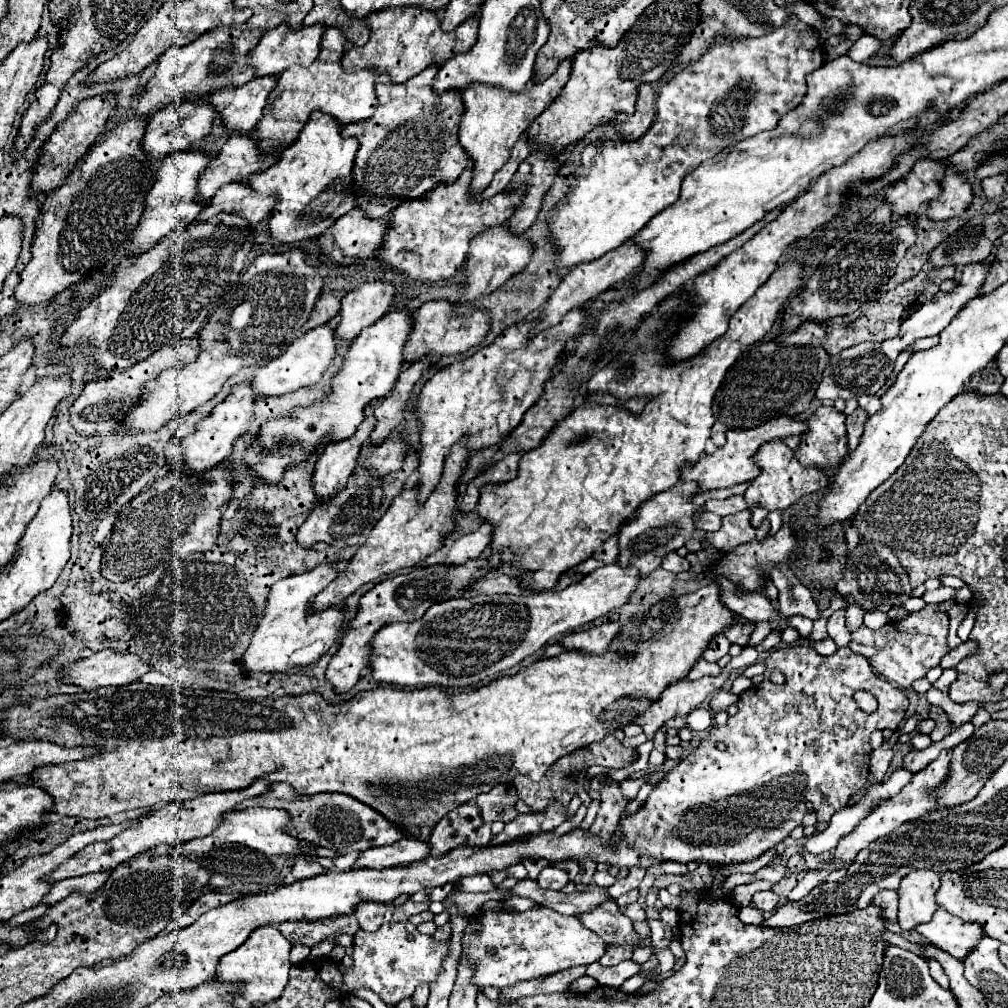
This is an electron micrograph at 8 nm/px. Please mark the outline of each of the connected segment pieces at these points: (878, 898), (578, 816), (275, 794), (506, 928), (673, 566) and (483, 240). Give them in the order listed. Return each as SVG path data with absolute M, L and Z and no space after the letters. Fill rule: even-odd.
M882 890L874 896L874 906L882 906L882 916L888 922L896 922L896 908L898 908L898 892L896 890Z
M583 804L579 807L579 810L572 817L563 822L560 826L553 830L556 836L562 836L574 828L580 827L581 822L586 816L587 808Z
M274 782L268 792L256 798L256 806L264 808L284 808L290 812L290 832L298 838L314 842L322 848L336 850L340 854L348 854L352 850L366 850L372 846L394 844L404 838L404 832L390 824L382 814L376 814L374 808L366 806L364 802L346 796L346 794L298 794L286 782Z
M536 906L526 912L490 910L480 918L470 918L466 934L462 934L462 962L474 966L472 982L476 988L494 986L498 990L510 988L522 980L542 978L560 970L592 964L606 952L606 942L582 926L576 916L558 914L550 908Z
M670 552L670 554L666 554L666 558L662 558L662 568L668 570L668 572L678 574L682 570L688 570L690 564L688 564L686 558L680 558L676 552Z
M508 222L492 226L490 230L484 230L482 234L478 234L478 238L474 238L474 242L470 242L470 250L468 250L468 258L466 258L466 270L464 270L466 290L468 290L466 302L472 302L474 298L480 298L482 294L494 292L510 276L524 270L526 264L530 262L532 252L534 252L534 244L530 240L526 240L524 236L514 234L510 230Z

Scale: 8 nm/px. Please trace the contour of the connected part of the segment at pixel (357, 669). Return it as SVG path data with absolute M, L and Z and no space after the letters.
M488 546L488 550L482 552L478 558L468 560L466 564L460 564L460 566L456 566L456 564L452 564L452 566L432 564L432 566L424 566L424 568L418 566L406 574L396 574L392 578L378 582L370 592L366 592L360 598L358 614L350 622L350 628L348 628L346 636L342 638L340 650L330 660L330 664L326 668L326 678L332 682L336 692L348 692L360 680L360 672L370 664L370 654L372 654L370 642L382 626L388 626L392 622L414 622L414 620L422 618L432 604L446 602L448 598L456 598L464 590L468 590L472 582L476 582L480 578L488 578L488 576L496 574L500 568L510 566L510 558L512 556L508 550L504 550L500 554L498 550Z

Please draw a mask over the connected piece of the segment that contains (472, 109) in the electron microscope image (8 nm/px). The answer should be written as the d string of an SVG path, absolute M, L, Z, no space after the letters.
M562 60L558 70L546 78L544 82L528 82L526 88L518 94L512 94L510 90L498 90L498 86L466 86L462 92L462 100L466 106L466 112L462 114L462 126L460 126L460 144L474 160L474 178L472 178L472 194L480 194L486 184L490 184L492 176L504 166L504 162L510 158L512 146L520 140L520 136L528 130L530 122L542 114L542 110L560 94L562 86L570 78L570 66L572 60Z

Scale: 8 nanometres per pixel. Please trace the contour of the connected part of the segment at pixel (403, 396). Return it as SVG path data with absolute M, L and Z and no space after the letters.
M420 358L416 362L412 362L398 378L396 386L392 388L390 396L380 400L378 406L374 408L374 414L378 418L378 426L374 428L370 440L380 444L384 438L390 436L392 430L396 430L402 422L404 422L404 410L408 406L410 400L410 392L414 388L414 384L420 380L420 376L424 374L424 370L428 370L432 364L432 358Z

